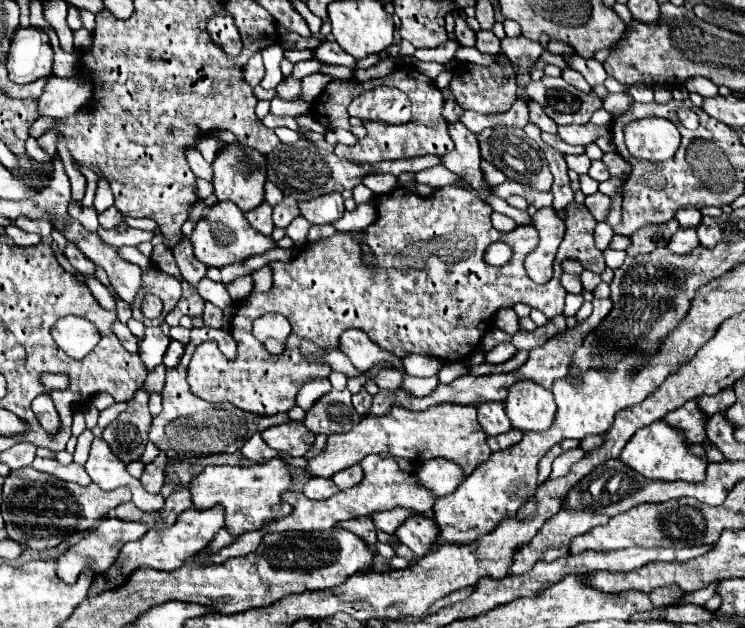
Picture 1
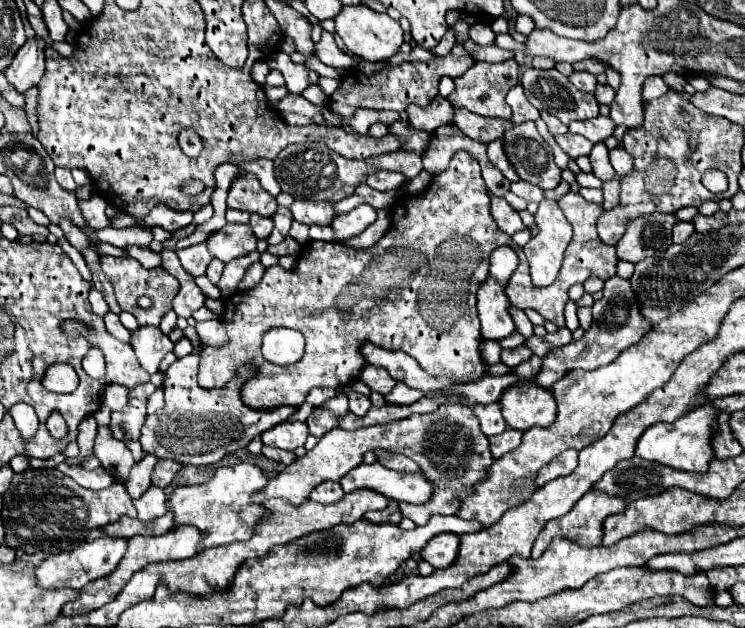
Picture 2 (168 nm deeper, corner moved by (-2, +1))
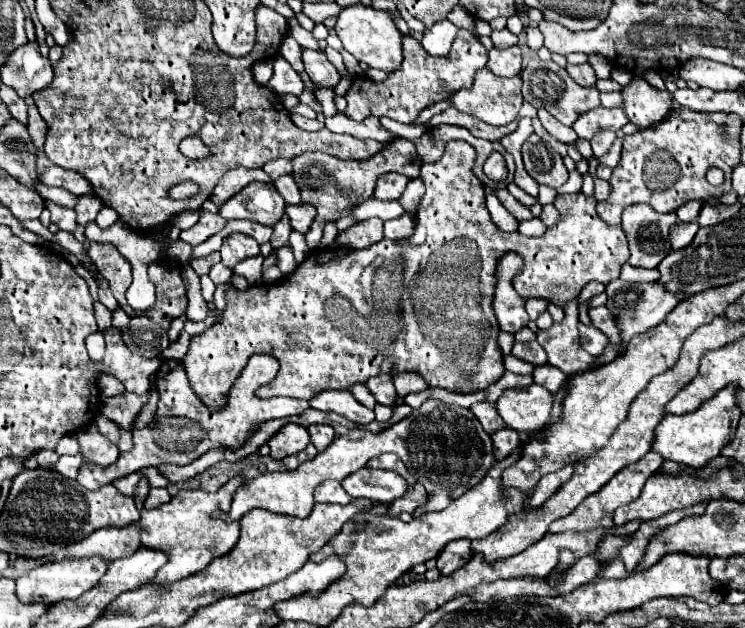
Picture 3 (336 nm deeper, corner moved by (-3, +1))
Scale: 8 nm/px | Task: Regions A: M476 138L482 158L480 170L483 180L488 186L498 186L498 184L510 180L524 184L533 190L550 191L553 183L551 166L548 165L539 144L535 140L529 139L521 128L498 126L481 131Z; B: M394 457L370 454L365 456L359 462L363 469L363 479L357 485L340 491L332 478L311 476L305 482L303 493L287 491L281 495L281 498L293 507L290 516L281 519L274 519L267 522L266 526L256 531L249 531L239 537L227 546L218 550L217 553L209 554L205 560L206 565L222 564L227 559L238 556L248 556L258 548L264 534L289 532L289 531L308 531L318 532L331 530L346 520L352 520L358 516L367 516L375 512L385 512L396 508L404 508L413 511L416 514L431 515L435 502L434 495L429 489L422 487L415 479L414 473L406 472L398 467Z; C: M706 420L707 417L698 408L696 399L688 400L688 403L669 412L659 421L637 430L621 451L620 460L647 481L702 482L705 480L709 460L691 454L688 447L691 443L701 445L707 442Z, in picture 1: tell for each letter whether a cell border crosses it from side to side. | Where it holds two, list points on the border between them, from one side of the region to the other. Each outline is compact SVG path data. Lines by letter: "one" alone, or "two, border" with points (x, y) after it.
A: two, border (482, 160), (484, 159), (492, 163), (508, 179)
B: two, border (340, 491), (323, 500), (311, 499), (304, 493), (302, 494)
C: two, border (660, 419), (678, 431), (688, 444)

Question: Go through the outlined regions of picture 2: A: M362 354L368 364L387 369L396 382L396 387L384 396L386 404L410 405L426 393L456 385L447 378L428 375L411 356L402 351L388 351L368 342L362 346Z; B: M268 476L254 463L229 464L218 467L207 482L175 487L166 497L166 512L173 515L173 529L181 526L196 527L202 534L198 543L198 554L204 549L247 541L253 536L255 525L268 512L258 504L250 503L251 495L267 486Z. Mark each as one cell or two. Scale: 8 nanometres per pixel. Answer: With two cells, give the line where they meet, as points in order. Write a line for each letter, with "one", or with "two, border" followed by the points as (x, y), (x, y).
A: two, border (396, 383), (404, 382), (424, 394)
B: one

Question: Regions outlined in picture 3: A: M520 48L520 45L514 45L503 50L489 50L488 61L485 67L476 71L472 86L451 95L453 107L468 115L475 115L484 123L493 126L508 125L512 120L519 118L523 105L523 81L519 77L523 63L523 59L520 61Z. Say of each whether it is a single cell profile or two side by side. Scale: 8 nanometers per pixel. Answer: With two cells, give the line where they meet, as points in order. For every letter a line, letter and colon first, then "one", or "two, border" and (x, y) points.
A: two, border (485, 66), (495, 74), (502, 76), (518, 75)

